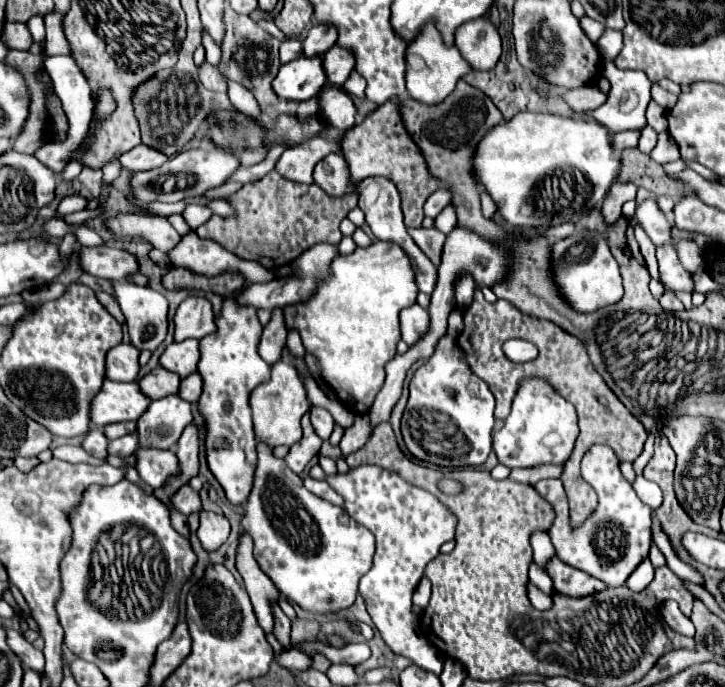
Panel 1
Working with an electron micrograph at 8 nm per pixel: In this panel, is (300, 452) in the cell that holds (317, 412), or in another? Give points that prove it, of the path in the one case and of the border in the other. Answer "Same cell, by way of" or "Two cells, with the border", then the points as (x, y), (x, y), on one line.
Two cells, with the border (309, 410), (311, 425), (313, 426), (315, 433), (323, 440)

